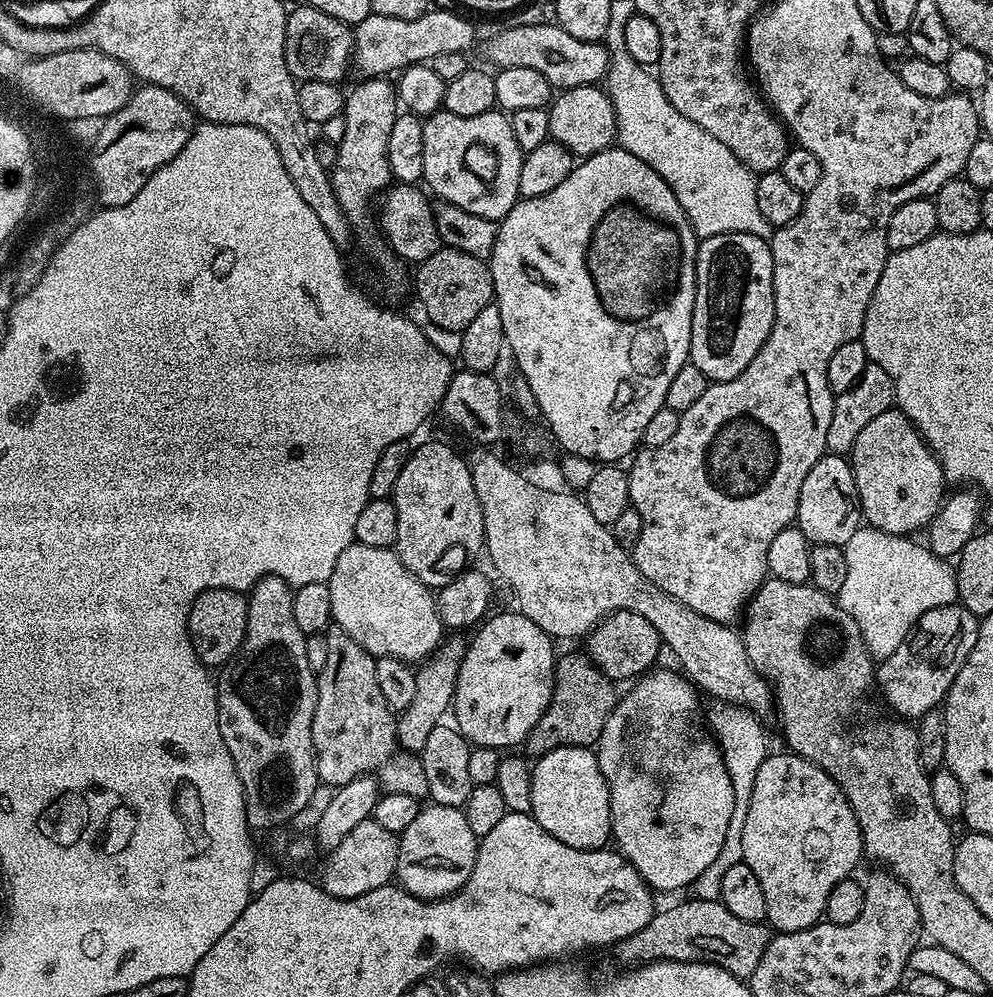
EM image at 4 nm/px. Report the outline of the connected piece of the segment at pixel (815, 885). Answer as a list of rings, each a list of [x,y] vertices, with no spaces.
[[[791,750],[773,751],[758,766],[754,790],[750,794],[750,810],[746,810],[742,832],[743,863],[754,870],[766,894],[766,920],[777,933],[802,932],[825,919],[826,898],[838,882],[849,879],[856,863],[864,856],[864,839],[860,823],[840,786],[811,760],[797,756]]]

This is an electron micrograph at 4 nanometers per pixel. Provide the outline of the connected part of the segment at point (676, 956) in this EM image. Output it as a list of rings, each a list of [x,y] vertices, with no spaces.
[[[689,899],[681,904],[672,904],[661,912],[659,909],[650,918],[650,922],[642,926],[642,930],[611,945],[613,962],[620,970],[631,970],[657,960],[702,962],[722,966],[722,970],[741,978],[751,978],[754,966],[758,966],[762,954],[766,954],[769,929],[761,922],[742,922],[742,918],[734,918],[734,914],[730,914],[730,910],[726,910],[719,899]]]

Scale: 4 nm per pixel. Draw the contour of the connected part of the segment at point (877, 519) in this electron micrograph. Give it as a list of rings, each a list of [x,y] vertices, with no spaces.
[[[902,411],[883,412],[878,414],[878,418],[874,418],[874,422],[869,422],[862,429],[862,434],[858,434],[858,442],[854,442],[850,453],[850,463],[854,482],[858,486],[863,519],[878,530],[895,536],[916,534],[919,528],[920,531],[927,529],[945,503],[946,481],[940,459],[935,456],[920,436],[920,432],[910,422],[910,418],[906,418],[906,414]]]

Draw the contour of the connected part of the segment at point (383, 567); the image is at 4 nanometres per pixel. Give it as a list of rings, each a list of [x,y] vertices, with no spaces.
[[[353,542],[350,546],[346,546],[346,550],[342,550],[342,554],[338,554],[338,562],[334,562],[334,574],[330,574],[326,583],[330,590],[330,606],[332,607],[332,619],[335,627],[341,628],[347,636],[354,638],[354,642],[358,642],[358,646],[362,646],[362,650],[366,650],[372,656],[377,658],[394,656],[399,660],[423,662],[440,647],[445,639],[446,629],[443,622],[440,621],[440,615],[436,609],[436,598],[433,589],[427,588],[421,580],[414,578],[414,574],[410,574],[410,570],[406,570],[406,566],[402,566],[399,556],[392,548],[379,548],[378,546],[366,546]]]

